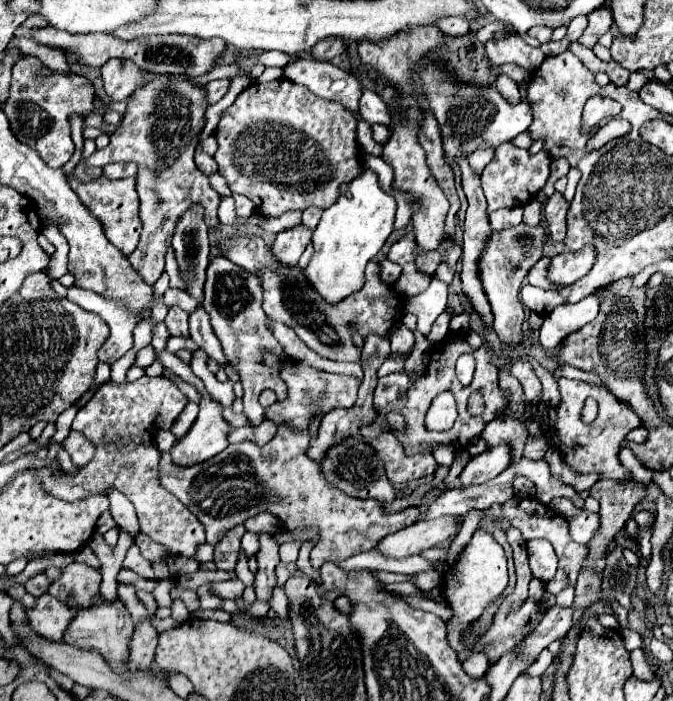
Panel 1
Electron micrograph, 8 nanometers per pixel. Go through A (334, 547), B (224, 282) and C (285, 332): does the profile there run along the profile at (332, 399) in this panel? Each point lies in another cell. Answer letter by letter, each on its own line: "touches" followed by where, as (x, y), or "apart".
A: touches (293, 431)
B: touches (285, 385)
C: touches (327, 371)

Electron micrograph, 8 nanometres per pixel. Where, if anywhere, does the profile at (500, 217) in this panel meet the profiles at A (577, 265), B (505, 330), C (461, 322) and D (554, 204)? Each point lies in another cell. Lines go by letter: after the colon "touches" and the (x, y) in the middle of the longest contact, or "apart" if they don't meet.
A: apart
B: touches (506, 228)
C: apart
D: apart

